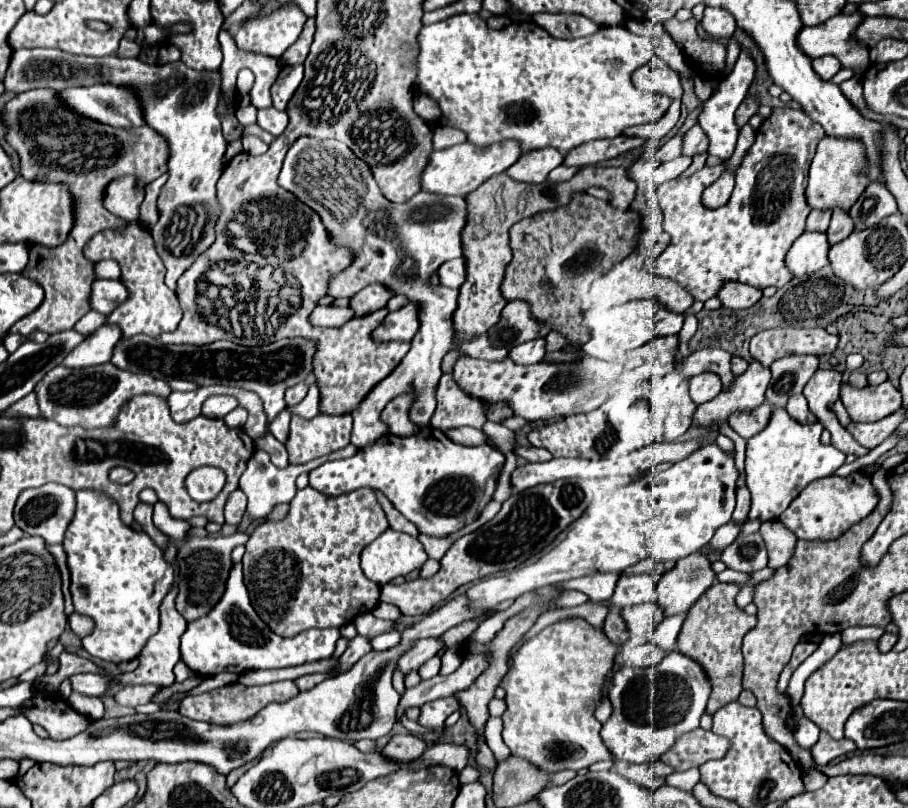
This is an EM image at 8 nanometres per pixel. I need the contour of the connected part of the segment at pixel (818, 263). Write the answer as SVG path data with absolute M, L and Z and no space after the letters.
M804 232L790 248L786 266L796 278L812 274L828 264L828 238L826 232Z

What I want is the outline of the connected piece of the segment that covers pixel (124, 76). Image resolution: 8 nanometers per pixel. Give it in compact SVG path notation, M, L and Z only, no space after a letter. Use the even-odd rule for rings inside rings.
M32 48L32 50L16 50L12 54L12 89L7 89L14 94L34 90L34 88L70 88L70 86L90 86L90 84L100 84L100 82L112 82L112 84L122 84L130 86L136 90L136 94L142 100L144 106L144 118L148 126L158 130L168 142L170 142L170 158L168 158L168 172L170 178L162 186L160 198L158 198L158 210L160 210L160 220L156 226L150 230L156 250L160 258L166 264L166 284L170 290L176 290L178 278L194 264L194 260L206 252L216 238L214 229L215 223L221 214L221 206L217 200L216 182L222 176L222 156L226 152L226 142L222 138L220 130L220 118L218 118L218 100L220 100L220 82L222 74L220 70L194 70L188 68L184 62L170 62L164 66L148 66L140 62L138 58L116 58L116 56L102 56L102 58L86 58L86 56L74 56L74 54L64 54L62 50L46 50L46 48ZM196 204L203 204L208 213L208 221L204 226L202 236L194 236L188 230L188 214Z

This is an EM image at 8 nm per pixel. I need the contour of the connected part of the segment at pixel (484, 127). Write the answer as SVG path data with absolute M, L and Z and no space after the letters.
M458 14L452 18L446 18L442 22L424 26L420 36L418 36L418 44L420 44L420 56L418 56L418 76L414 82L416 92L426 92L430 94L430 98L434 98L442 110L442 118L440 124L446 122L452 128L464 130L468 134L468 142L476 144L476 146L490 146L502 140L518 140L522 144L524 152L530 150L540 150L540 148L548 148L554 146L558 148L562 154L570 152L572 148L590 142L590 140L600 140L600 138L616 138L618 134L622 134L626 128L630 126L638 126L638 124L648 124L648 122L656 122L672 104L672 98L680 98L682 96L682 84L680 84L680 76L658 56L652 56L652 60L644 66L640 66L638 70L632 72L632 82L630 82L630 74L626 72L626 60L618 58L618 56L626 56L626 44L650 44L648 38L644 36L636 36L626 28L618 28L618 26L602 26L598 32L594 32L594 36L586 36L586 38L574 38L574 40L560 40L560 38L552 38L546 30L542 30L538 24L534 22L526 22L526 24L510 24L498 32L488 28L487 21L480 18L478 14Z

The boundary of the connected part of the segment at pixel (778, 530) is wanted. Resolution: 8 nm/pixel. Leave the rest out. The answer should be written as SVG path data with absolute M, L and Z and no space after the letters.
M780 520L764 522L760 534L766 540L768 548L768 568L780 568L790 558L790 552L794 552L796 536Z

